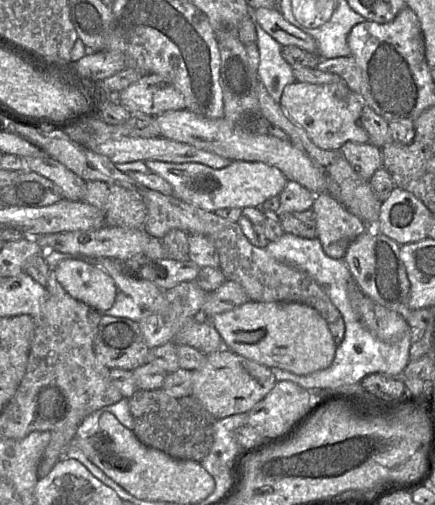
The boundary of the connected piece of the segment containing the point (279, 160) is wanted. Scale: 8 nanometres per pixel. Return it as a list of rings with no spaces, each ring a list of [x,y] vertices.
[[[188,110],[168,111],[155,116],[160,136],[189,144],[197,149],[217,154],[231,161],[262,162],[282,171],[290,181],[296,181],[314,194],[329,194],[350,211],[342,201],[340,186],[321,168],[295,147],[289,139],[279,139],[271,134],[250,136],[238,132],[224,117],[206,119]]]

